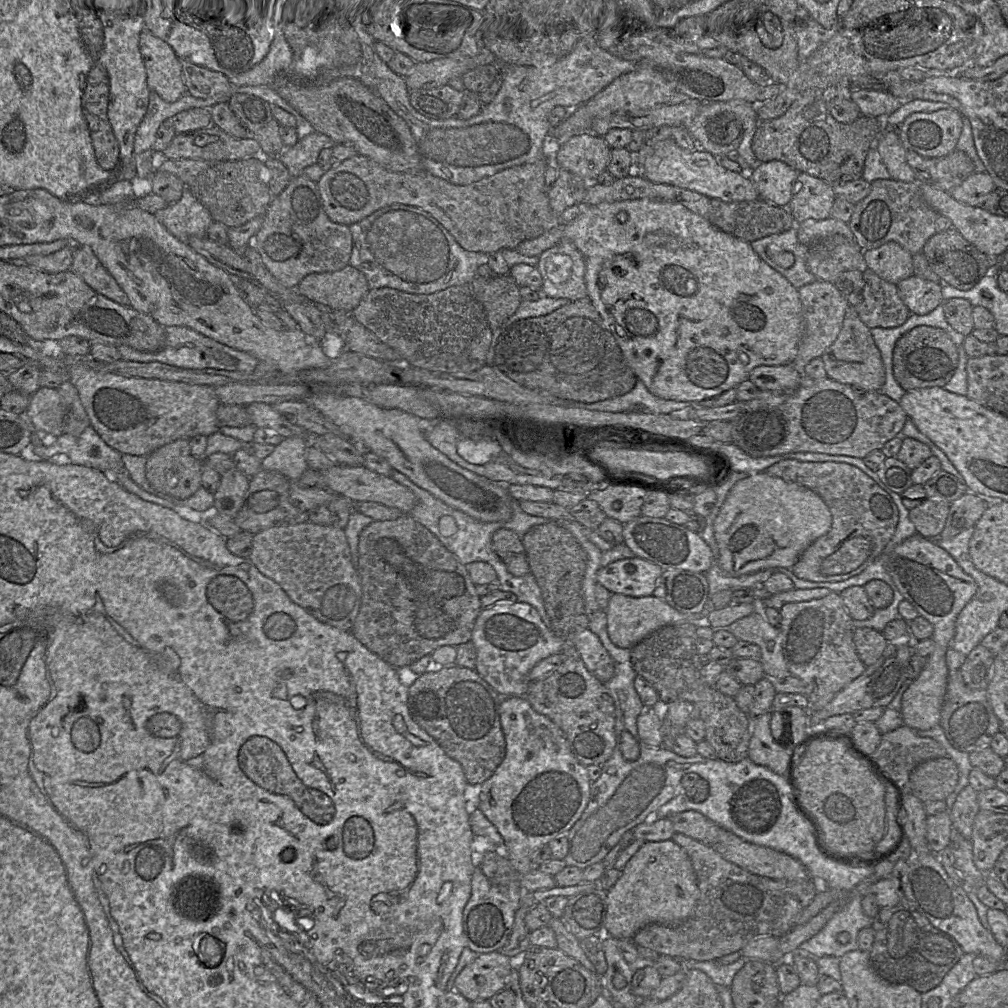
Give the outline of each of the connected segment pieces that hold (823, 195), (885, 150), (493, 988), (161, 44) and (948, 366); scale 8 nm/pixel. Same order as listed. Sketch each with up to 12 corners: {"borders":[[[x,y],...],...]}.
{"borders":[[[799,173],[788,210],[796,224],[831,217],[834,184]],[[897,129],[882,132],[875,143],[894,180],[913,182]],[[500,951],[479,954],[455,981],[470,1002],[507,988],[516,961]],[[144,28],[139,48],[150,91],[187,93],[181,59]],[[920,325],[893,350],[905,390],[943,387],[959,354],[943,329]]]}

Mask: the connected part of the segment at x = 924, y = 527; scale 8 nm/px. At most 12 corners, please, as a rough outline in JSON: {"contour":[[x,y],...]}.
{"contour":[[929,498],[909,511],[916,531],[939,539],[950,503]]}

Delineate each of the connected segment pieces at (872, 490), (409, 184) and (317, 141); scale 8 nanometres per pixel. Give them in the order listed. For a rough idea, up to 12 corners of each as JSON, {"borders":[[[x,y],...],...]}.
{"borders":[[[787,459],[765,472],[814,491],[830,530],[791,568],[839,582],[896,530],[897,505],[853,465]],[[357,154],[324,167],[324,211],[431,214],[463,249],[516,249],[562,223],[549,161],[469,185]],[[314,130],[304,131],[279,159],[291,177],[317,163],[335,143]]]}

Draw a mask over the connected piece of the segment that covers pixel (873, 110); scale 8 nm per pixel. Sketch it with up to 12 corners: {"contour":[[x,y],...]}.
{"contour":[[855,90],[862,116],[885,118],[903,103],[887,91]]}

